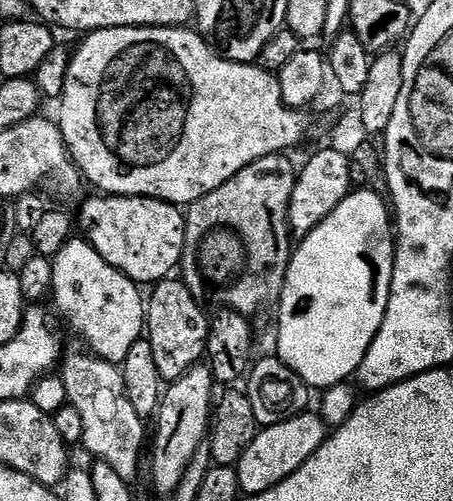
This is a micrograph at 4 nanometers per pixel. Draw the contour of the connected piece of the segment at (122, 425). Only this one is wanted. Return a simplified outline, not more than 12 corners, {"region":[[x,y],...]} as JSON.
{"region":[[70,352],[61,375],[82,447],[136,483],[146,425],[122,369]]}

